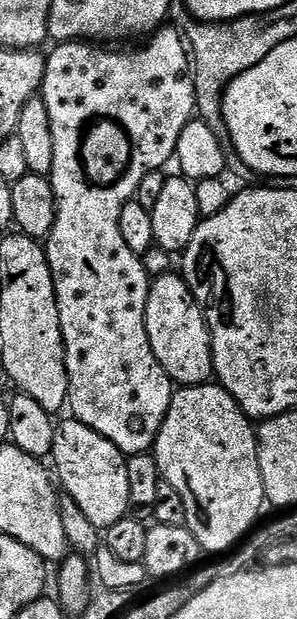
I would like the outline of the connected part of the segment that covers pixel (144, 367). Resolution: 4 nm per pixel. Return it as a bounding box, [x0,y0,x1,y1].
[42,24,196,456]

